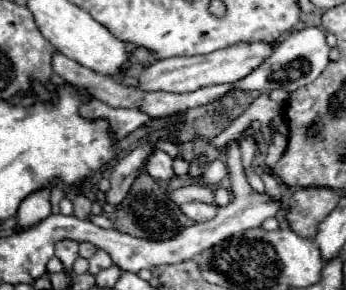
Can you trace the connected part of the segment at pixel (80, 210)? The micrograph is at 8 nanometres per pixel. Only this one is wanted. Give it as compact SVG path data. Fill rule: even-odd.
M77 196L77 198L73 200L73 206L75 206L73 216L77 216L79 220L89 218L89 214L91 214L91 202L89 202L85 196Z

